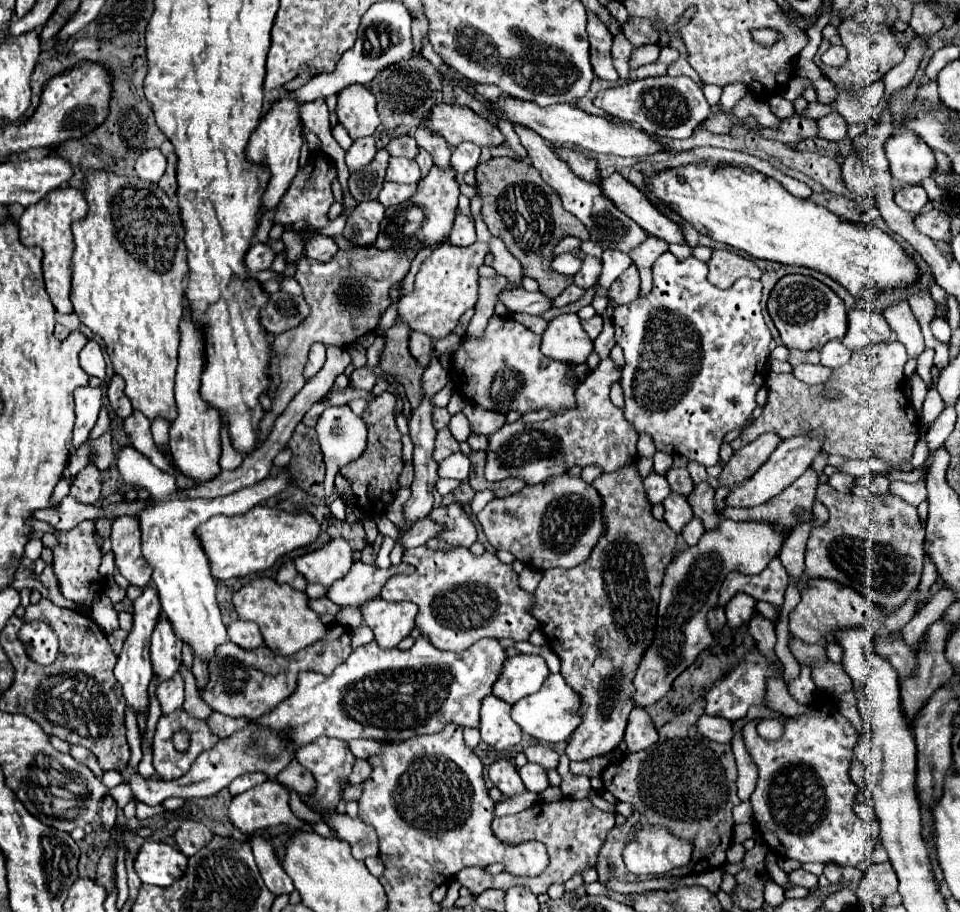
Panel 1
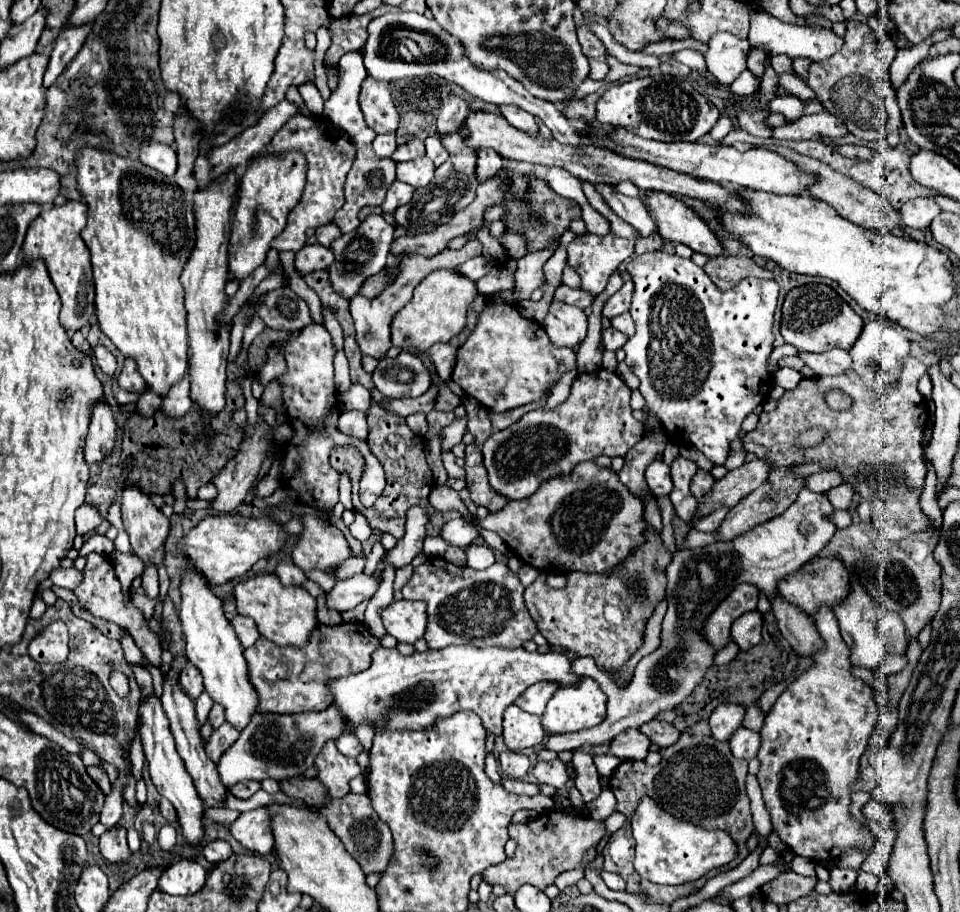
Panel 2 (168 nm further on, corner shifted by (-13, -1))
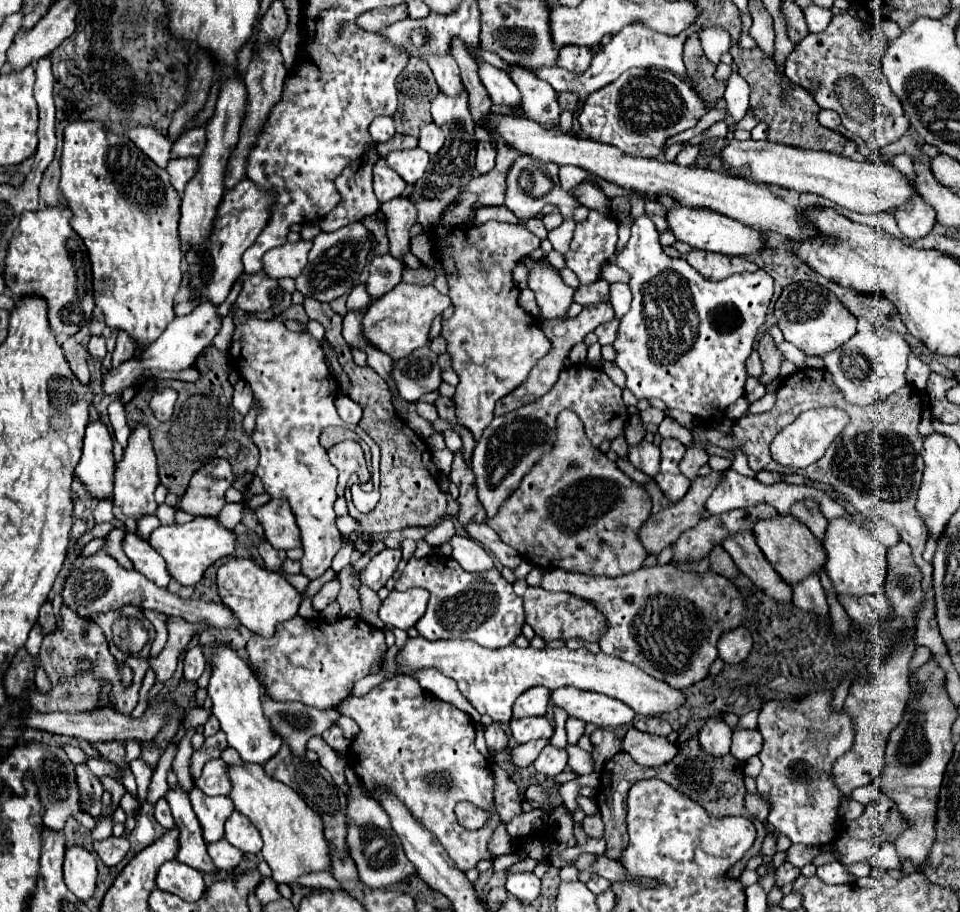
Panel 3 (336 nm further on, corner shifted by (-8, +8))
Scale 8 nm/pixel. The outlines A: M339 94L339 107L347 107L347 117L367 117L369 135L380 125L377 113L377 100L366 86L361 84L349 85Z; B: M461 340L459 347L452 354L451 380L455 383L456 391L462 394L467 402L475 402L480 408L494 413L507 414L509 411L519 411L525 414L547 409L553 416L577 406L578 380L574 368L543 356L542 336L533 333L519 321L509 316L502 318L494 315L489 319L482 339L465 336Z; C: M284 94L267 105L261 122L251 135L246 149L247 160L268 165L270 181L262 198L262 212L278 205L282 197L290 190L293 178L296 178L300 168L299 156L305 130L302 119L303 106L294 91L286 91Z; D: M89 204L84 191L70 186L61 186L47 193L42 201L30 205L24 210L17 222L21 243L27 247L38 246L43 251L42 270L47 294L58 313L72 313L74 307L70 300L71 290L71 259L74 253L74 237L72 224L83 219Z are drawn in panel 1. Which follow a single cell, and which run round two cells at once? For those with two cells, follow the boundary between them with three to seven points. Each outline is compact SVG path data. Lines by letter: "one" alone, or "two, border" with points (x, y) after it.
A: one
B: one
C: one
D: one

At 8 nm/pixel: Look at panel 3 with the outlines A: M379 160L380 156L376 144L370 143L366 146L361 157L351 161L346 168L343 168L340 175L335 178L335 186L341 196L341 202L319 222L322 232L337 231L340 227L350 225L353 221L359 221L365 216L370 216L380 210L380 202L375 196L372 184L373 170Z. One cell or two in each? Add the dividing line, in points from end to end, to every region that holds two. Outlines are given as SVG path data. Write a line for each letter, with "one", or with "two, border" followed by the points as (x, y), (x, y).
A: one

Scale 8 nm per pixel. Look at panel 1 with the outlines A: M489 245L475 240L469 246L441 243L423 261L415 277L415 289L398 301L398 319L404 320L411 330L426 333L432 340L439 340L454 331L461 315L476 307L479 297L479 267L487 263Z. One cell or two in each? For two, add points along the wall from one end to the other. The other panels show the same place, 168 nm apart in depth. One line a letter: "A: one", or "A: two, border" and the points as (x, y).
A: one

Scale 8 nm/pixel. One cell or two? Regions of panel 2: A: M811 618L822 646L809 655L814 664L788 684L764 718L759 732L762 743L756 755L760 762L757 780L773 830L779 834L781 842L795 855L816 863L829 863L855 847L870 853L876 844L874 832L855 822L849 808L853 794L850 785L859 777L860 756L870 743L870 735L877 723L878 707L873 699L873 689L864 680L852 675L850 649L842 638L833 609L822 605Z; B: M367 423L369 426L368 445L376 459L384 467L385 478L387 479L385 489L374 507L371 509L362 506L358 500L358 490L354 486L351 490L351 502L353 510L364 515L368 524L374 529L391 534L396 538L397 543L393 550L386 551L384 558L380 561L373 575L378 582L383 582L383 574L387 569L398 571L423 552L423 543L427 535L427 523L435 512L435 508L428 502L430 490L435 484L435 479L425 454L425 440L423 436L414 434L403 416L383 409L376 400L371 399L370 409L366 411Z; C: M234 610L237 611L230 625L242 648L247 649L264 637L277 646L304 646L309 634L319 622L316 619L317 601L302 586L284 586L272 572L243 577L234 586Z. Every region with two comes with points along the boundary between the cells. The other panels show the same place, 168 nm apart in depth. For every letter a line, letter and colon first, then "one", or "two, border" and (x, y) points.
A: one
B: two, border (428, 519), (419, 506), (413, 507), (406, 514), (403, 535), (397, 540)
C: two, border (237, 615), (248, 616), (255, 624), (257, 632), (261, 636)

